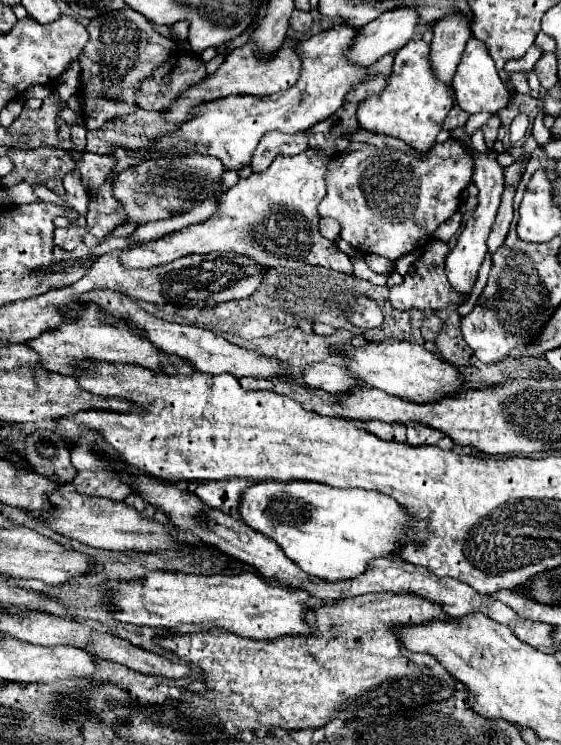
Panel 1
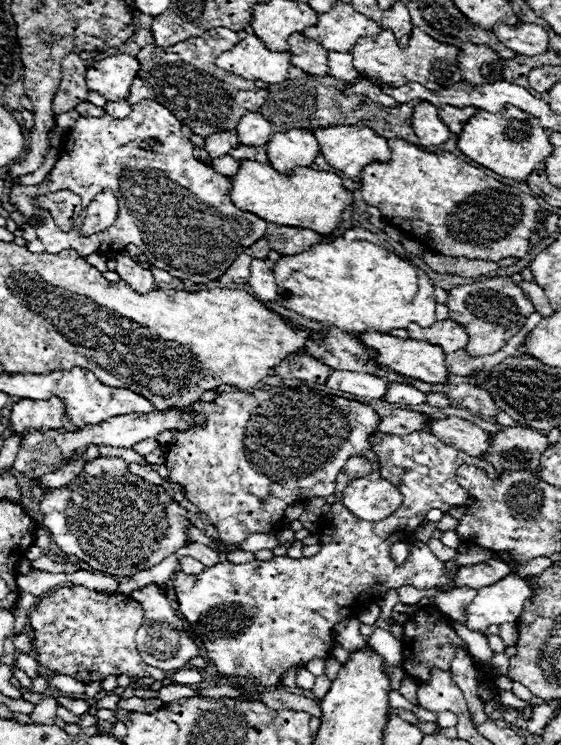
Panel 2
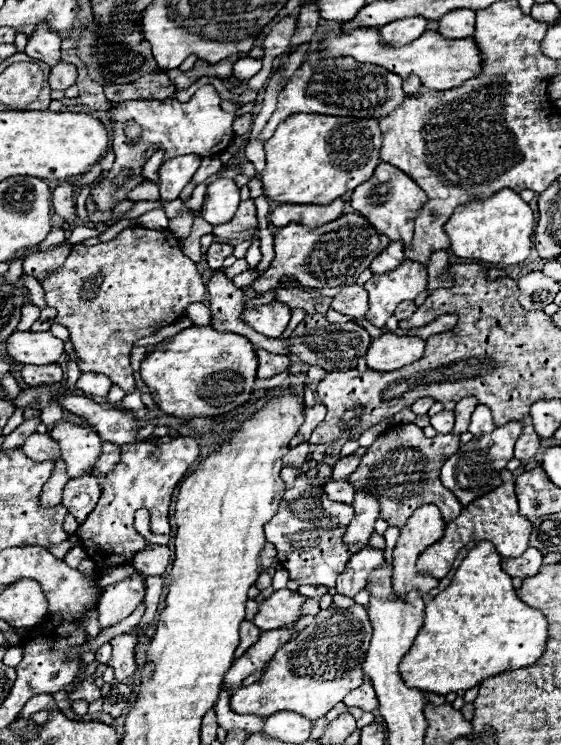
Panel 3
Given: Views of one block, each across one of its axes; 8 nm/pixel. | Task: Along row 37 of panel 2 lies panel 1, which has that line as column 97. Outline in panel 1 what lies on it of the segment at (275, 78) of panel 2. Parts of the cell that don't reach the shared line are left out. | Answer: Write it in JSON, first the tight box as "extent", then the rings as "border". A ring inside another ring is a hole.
{"extent":[92,148,350,274],"border":[[[314,148],[294,156],[276,156],[264,172],[242,178],[220,198],[220,216],[150,240],[148,244],[136,244],[126,238],[106,238],[100,246],[92,248],[92,258],[120,249],[123,250],[120,262],[126,268],[152,268],[188,254],[236,252],[252,256],[264,268],[300,268],[300,262],[306,262],[350,274],[350,258],[318,232],[320,214],[316,212],[316,206],[328,188],[326,170],[330,162],[332,156]]]}

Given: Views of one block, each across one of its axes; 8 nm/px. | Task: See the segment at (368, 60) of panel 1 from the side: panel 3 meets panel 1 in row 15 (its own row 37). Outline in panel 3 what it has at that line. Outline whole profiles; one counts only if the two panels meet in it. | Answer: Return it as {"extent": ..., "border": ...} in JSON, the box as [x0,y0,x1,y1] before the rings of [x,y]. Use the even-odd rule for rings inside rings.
{"extent":[380,16,428,46],"border":[[[412,16],[412,18],[388,22],[380,28],[380,36],[382,36],[380,40],[390,46],[408,44],[410,40],[416,40],[416,36],[420,36],[426,30],[426,22],[428,20],[422,16]]]}

